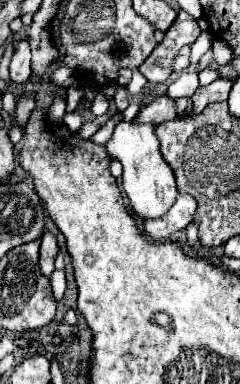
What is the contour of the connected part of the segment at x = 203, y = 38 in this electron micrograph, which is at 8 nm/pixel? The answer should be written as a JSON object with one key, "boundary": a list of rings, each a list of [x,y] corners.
{"boundary":[[[201,32],[199,34],[199,40],[193,42],[191,46],[191,66],[199,62],[199,58],[211,48],[211,42],[213,42],[213,34],[211,32]]]}

